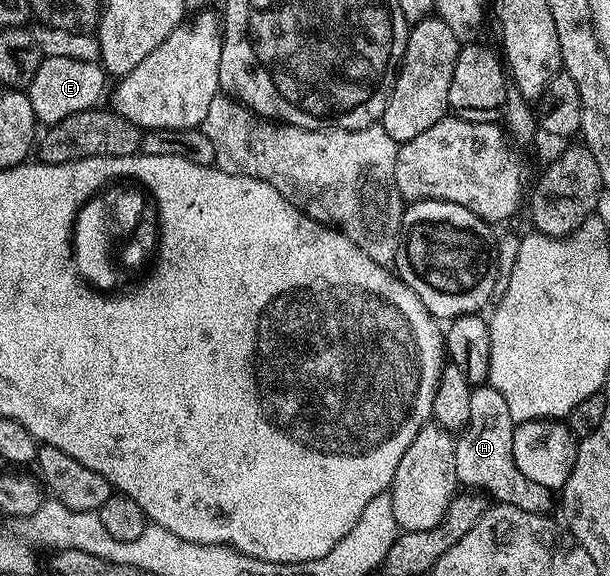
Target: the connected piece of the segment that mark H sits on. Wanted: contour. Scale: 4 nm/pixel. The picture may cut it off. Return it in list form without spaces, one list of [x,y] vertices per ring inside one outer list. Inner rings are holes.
[[[485,383],[473,388],[470,395],[468,424],[459,430],[455,438],[454,467],[456,480],[465,490],[483,491],[493,502],[518,507],[531,513],[551,514],[554,509],[553,490],[526,479],[514,463],[512,440],[517,422],[512,420],[506,399],[491,384]]]

